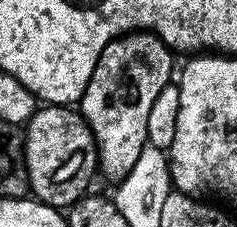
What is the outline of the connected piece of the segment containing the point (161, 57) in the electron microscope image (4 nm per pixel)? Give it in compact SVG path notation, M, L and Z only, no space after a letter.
M130 32L127 36L118 36L112 42L108 42L104 46L104 50L98 56L96 62L96 70L92 70L92 78L88 78L88 86L84 90L80 101L80 111L82 117L88 122L88 126L92 130L95 140L98 142L98 163L100 165L101 175L106 175L111 182L117 182L125 178L128 170L132 170L132 166L136 164L136 158L140 158L140 150L148 147L148 110L152 110L152 102L156 102L156 97L159 96L160 90L164 90L164 86L171 83L172 77L176 72L176 64L174 68L175 53L164 43L158 36L152 32Z

